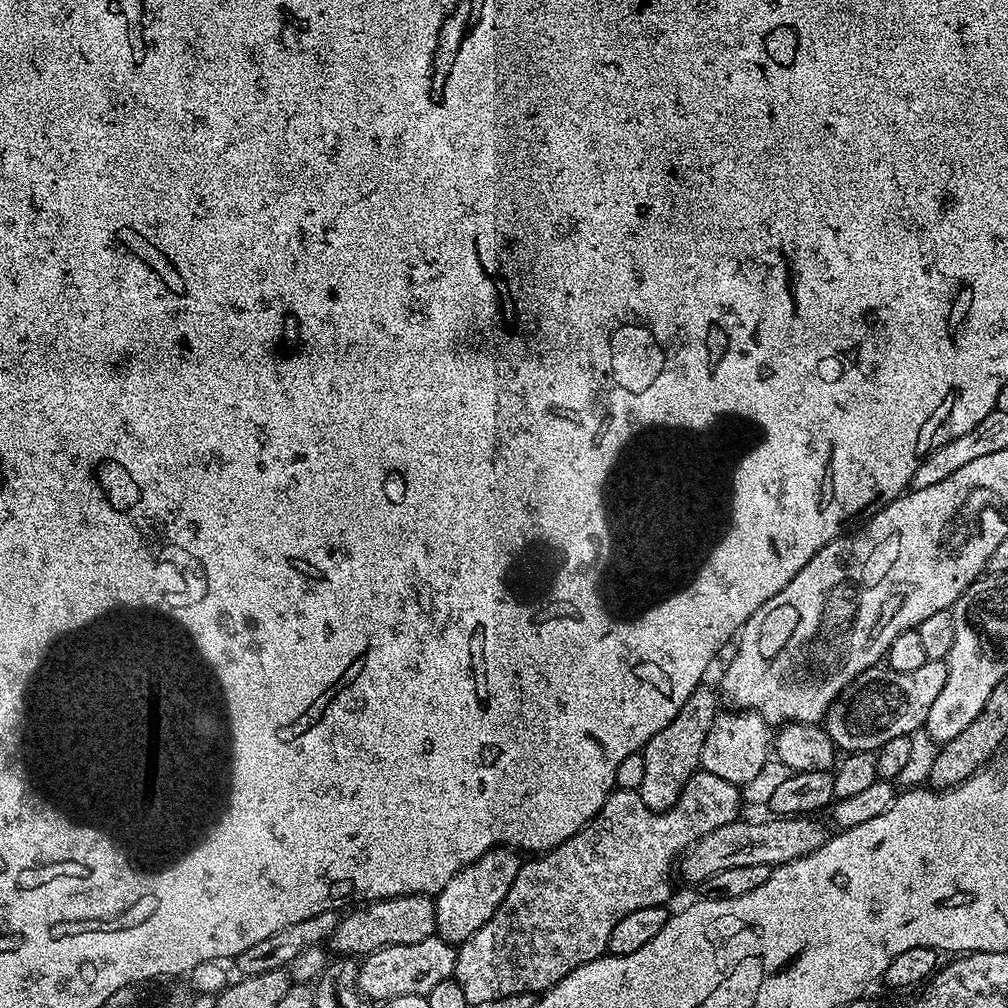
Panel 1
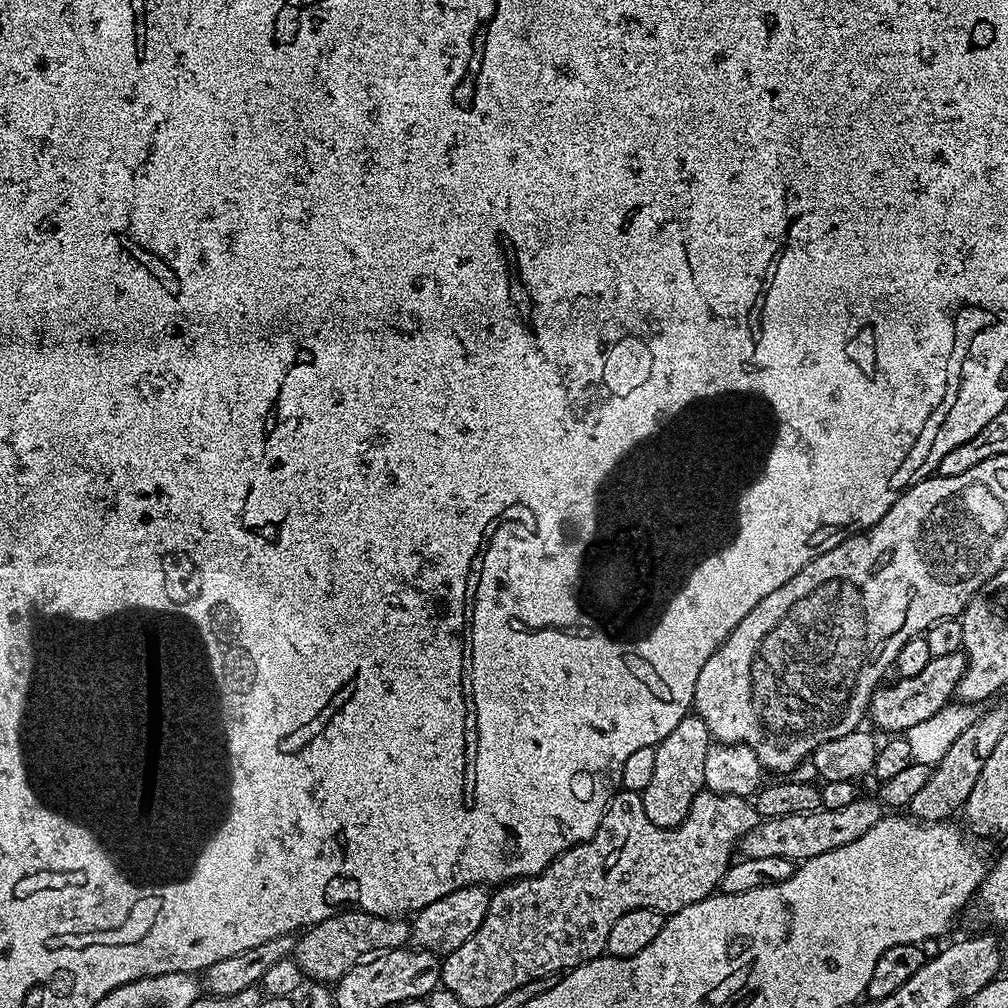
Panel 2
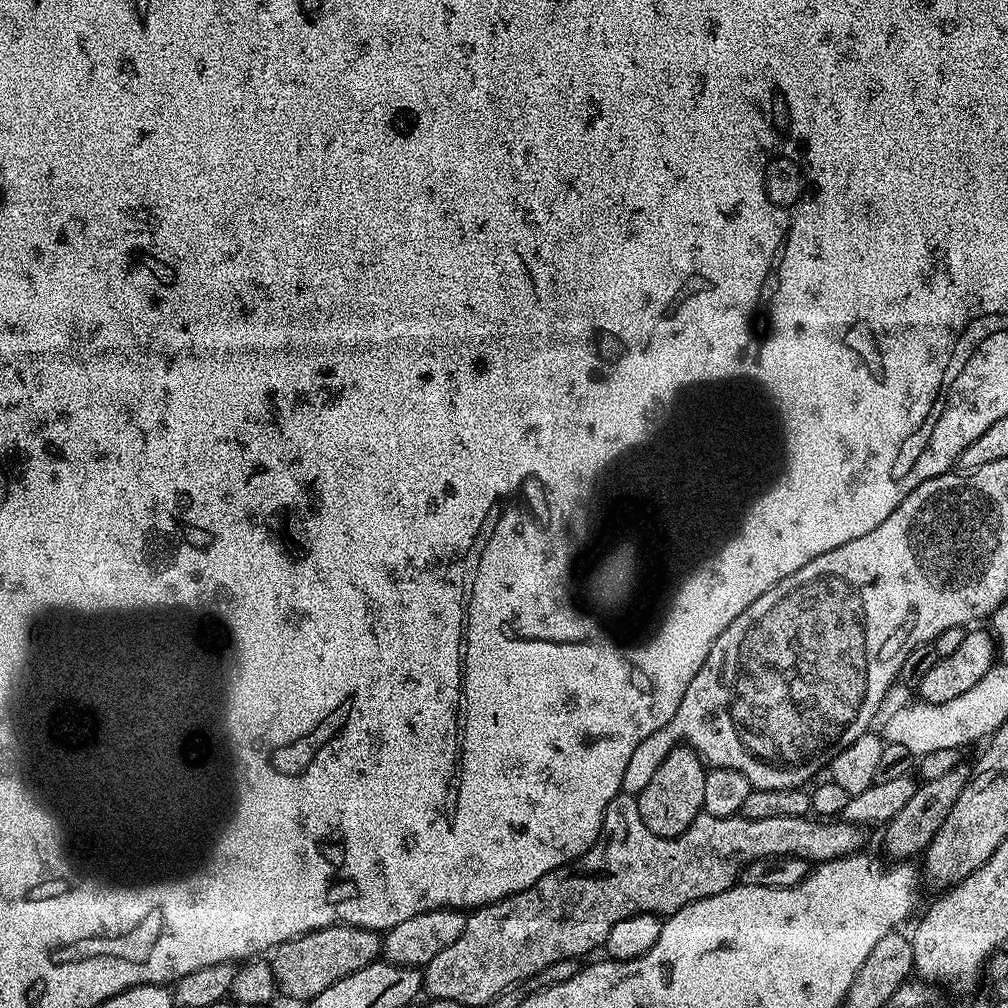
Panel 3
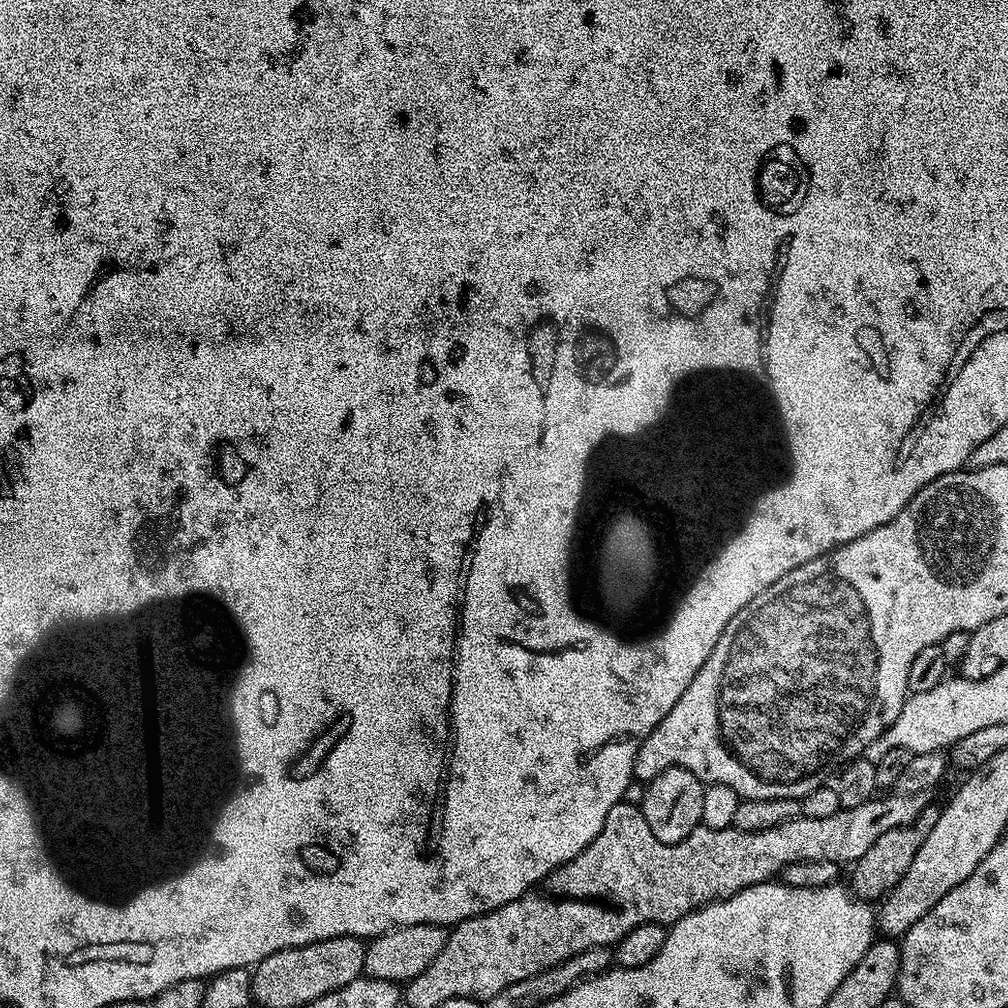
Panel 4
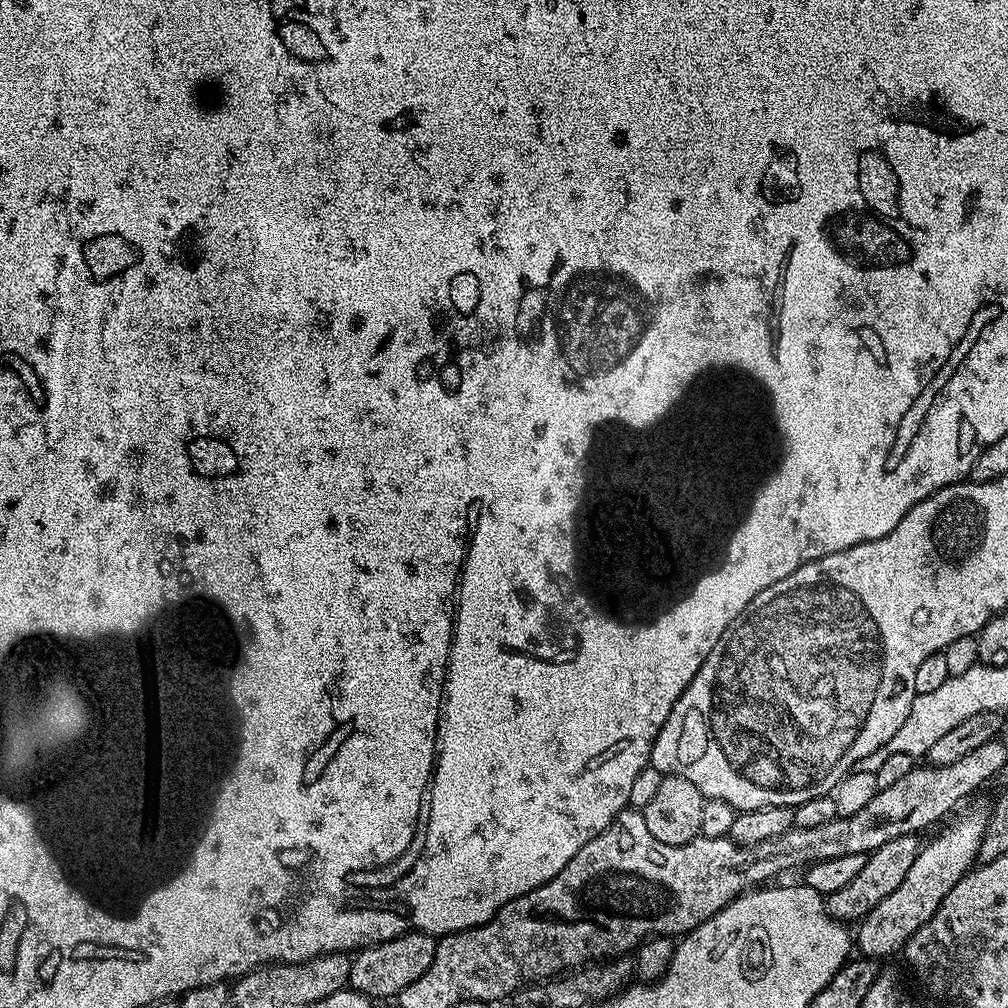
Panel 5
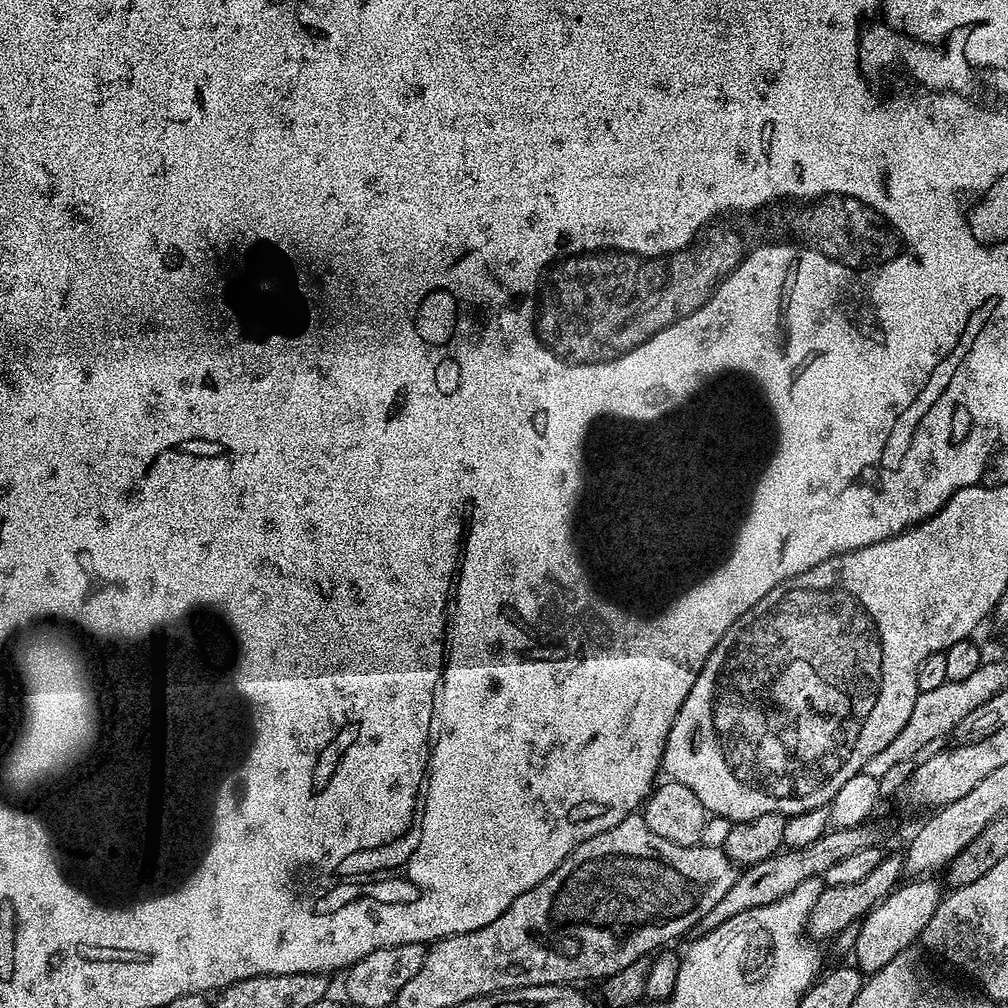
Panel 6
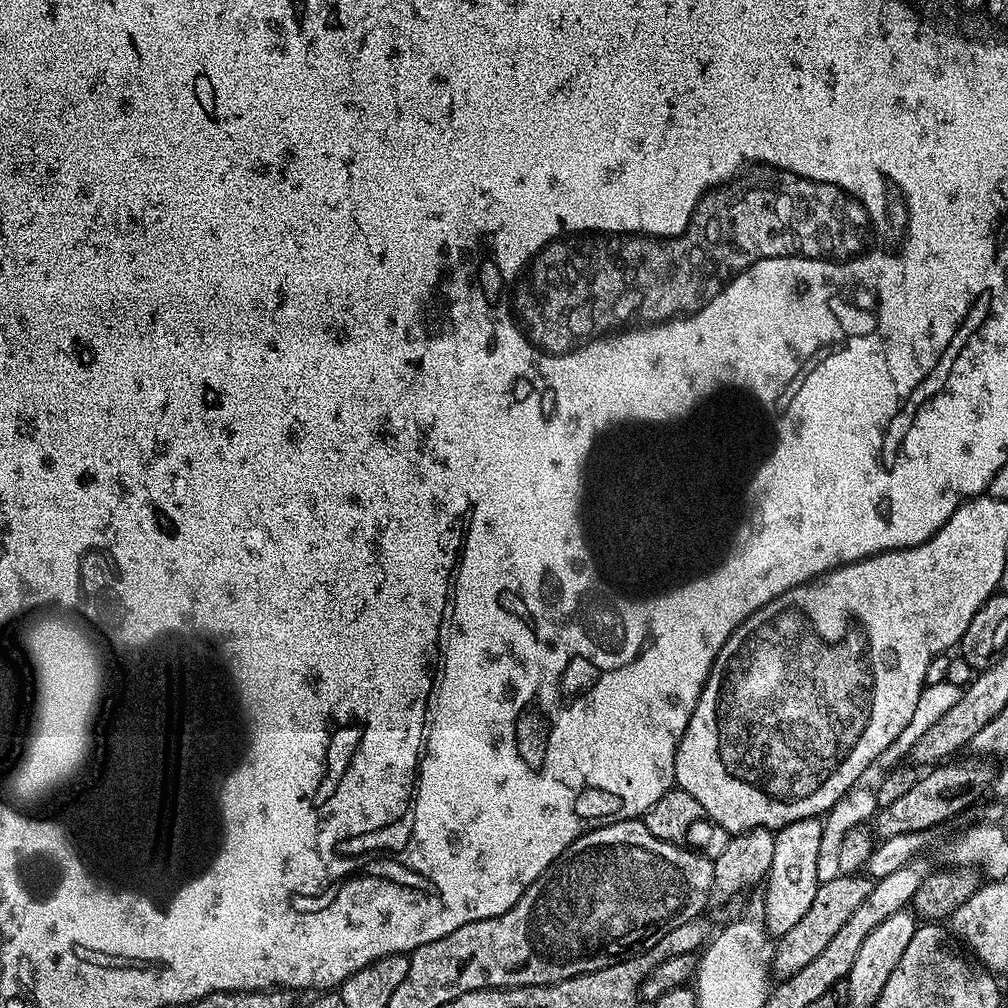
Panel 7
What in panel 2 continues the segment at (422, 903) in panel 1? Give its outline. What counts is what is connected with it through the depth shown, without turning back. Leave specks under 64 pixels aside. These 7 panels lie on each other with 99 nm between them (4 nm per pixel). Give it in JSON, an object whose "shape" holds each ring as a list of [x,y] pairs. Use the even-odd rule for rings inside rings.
{"shape":[[[341,910],[335,916],[314,924],[297,939],[294,959],[312,982],[341,980],[354,966],[365,964],[375,956],[405,947],[410,940],[410,924],[407,919],[395,916],[375,916],[359,910]]]}

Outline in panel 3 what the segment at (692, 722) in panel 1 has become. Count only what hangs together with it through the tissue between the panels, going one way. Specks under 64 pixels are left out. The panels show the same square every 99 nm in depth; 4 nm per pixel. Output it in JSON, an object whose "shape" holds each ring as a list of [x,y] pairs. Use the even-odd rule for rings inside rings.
{"shape":[[[677,746],[666,754],[662,766],[654,770],[654,778],[646,782],[646,790],[636,796],[638,814],[642,814],[642,822],[654,834],[659,836],[680,836],[694,818],[704,812],[702,802],[706,786],[706,765],[694,749],[687,746]]]}

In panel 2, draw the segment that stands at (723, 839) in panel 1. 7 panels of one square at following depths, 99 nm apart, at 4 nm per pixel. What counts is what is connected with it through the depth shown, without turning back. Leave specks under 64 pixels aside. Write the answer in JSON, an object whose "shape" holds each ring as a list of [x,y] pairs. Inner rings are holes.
{"shape":[[[857,798],[850,802],[850,806],[842,806],[842,810],[821,807],[819,812],[810,814],[786,814],[777,820],[764,818],[758,826],[754,826],[754,830],[750,830],[740,839],[738,852],[745,860],[786,858],[793,862],[803,862],[862,838],[862,834],[866,834],[866,830],[870,830],[870,826],[874,826],[881,819],[882,805],[876,798]]]}

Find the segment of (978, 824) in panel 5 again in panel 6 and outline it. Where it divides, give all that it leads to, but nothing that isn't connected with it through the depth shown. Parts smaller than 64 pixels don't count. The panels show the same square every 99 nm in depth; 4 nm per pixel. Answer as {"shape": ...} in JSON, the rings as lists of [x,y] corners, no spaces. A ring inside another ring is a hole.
{"shape":[[[912,878],[897,886],[883,902],[860,921],[860,933],[854,949],[855,967],[861,973],[882,970],[900,952],[905,952],[921,939],[927,923],[934,916],[942,899],[942,891],[932,878]]]}

